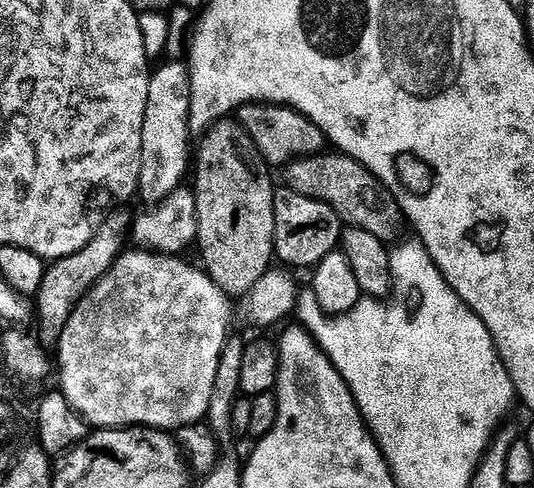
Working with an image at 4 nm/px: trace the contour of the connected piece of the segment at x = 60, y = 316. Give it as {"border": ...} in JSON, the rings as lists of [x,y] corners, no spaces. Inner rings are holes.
{"border":[[[109,212],[99,222],[98,228],[93,232],[88,245],[82,247],[82,251],[64,257],[60,261],[53,261],[47,266],[44,281],[40,285],[40,291],[34,297],[36,317],[40,320],[40,341],[42,344],[50,345],[50,347],[57,344],[76,305],[87,295],[88,290],[93,285],[103,279],[108,273],[108,269],[115,264],[117,257],[125,248],[129,233],[130,217],[127,217],[124,213]]]}

